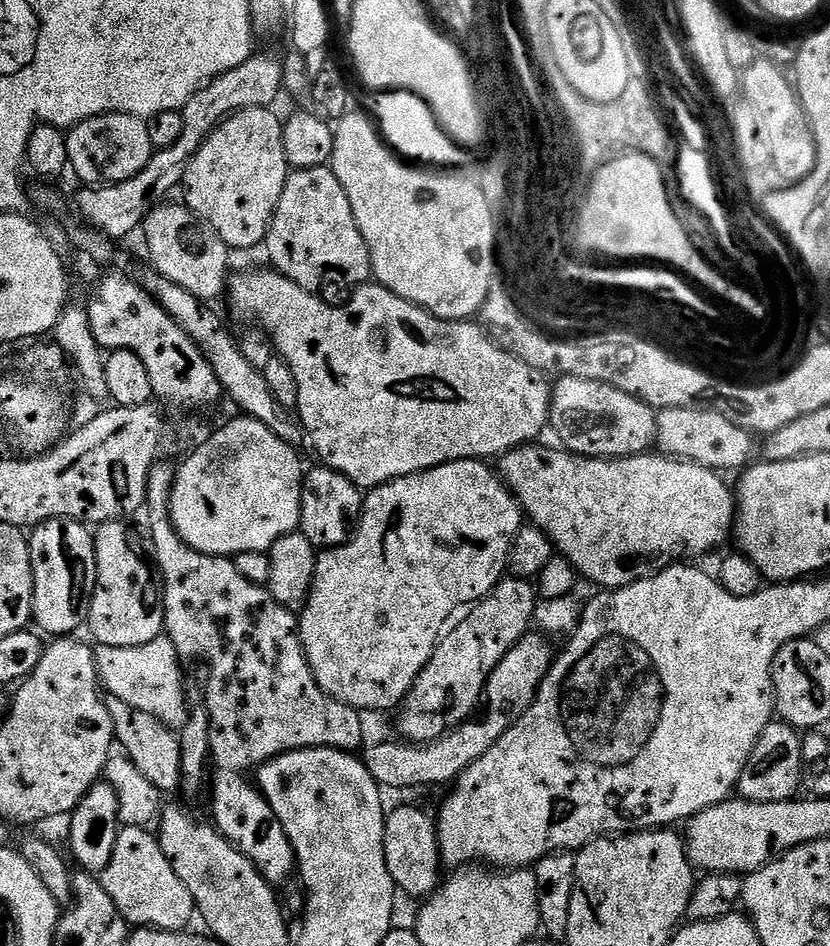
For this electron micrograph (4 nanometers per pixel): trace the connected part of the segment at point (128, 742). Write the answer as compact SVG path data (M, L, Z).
M104 696L106 710L110 710L110 722L114 722L115 743L124 747L123 755L142 774L142 778L154 782L161 794L176 792L180 787L180 737L173 729L166 727L154 714L122 702L122 698Z

